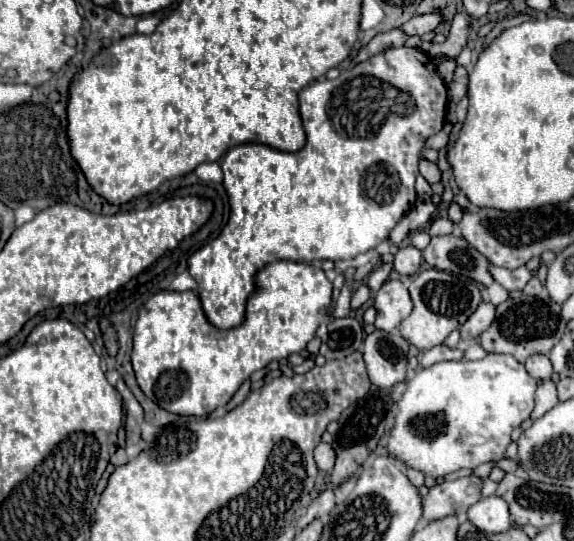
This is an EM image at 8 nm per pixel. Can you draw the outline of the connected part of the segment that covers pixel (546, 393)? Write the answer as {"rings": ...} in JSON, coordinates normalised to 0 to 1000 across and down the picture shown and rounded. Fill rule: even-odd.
{"rings":[[[951,702],[937,710],[934,721],[934,750],[923,765],[927,776],[937,776],[941,769],[948,769],[955,758],[962,758],[972,747],[972,732],[969,732],[969,706],[965,702]]]}

